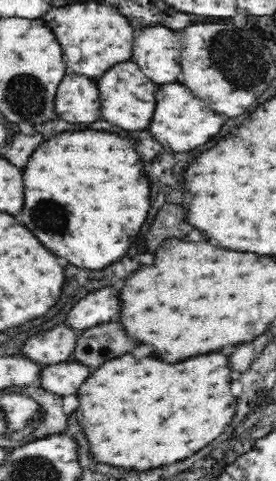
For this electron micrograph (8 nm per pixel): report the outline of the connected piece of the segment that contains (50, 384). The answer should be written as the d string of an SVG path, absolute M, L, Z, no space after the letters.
M78 362L44 366L37 377L38 386L54 395L73 395L73 389L85 381L85 373L89 369Z

